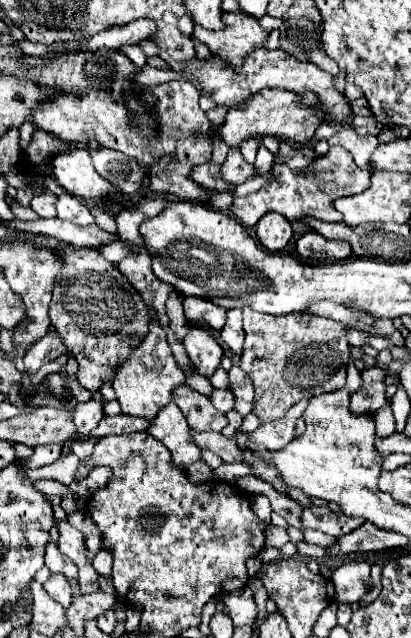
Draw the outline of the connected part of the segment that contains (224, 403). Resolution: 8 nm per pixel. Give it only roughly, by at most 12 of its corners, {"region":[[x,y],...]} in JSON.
{"region":[[213,390],[213,406],[227,414],[233,410],[233,394],[229,390]]}

